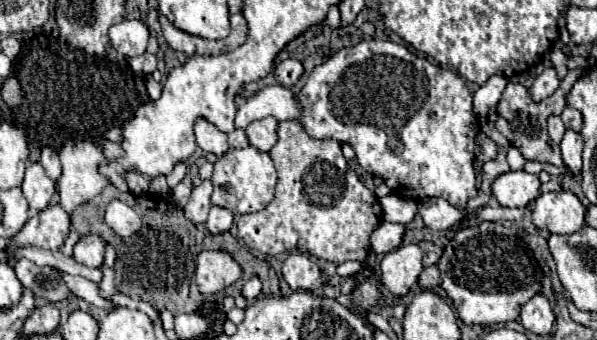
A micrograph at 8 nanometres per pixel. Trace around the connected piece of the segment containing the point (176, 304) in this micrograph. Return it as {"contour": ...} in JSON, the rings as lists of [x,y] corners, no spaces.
{"contour":[[[110,184],[106,186],[98,198],[92,198],[90,202],[80,204],[72,212],[72,226],[76,232],[82,234],[98,234],[102,240],[110,242],[116,248],[116,262],[114,262],[114,272],[116,272],[116,288],[122,290],[124,294],[132,298],[140,298],[148,304],[152,304],[156,310],[170,310],[172,314],[180,314],[188,310],[188,286],[194,276],[194,258],[190,254],[190,230],[188,230],[188,220],[180,208],[170,210],[168,202],[164,198],[144,198],[144,196],[128,196],[128,204],[134,210],[144,210],[142,212],[142,228],[138,234],[130,238],[120,238],[114,234],[106,224],[104,224],[104,208],[110,200],[122,198],[116,196],[116,188]]]}

